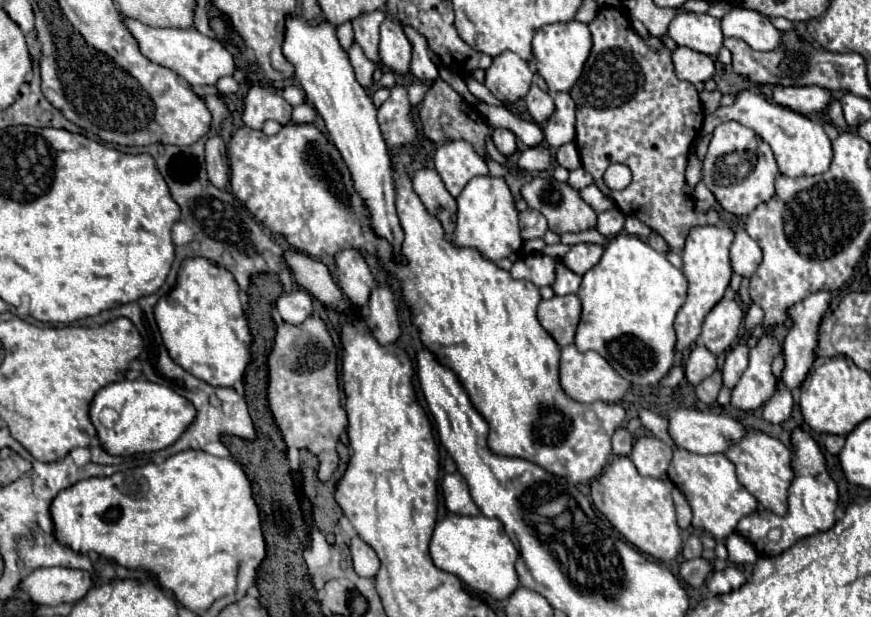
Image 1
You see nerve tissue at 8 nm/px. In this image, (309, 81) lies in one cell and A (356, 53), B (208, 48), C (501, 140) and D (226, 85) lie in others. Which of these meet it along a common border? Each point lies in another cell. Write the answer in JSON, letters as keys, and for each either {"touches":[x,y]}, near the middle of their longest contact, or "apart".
{"A":{"touches":[354,72]},"B":"apart","C":"apart","D":"apart"}

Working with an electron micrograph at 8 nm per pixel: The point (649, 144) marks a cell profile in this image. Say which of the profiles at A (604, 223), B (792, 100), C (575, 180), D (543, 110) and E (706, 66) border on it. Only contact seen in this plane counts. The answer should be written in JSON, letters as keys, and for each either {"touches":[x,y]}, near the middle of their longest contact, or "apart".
{"A":{"touches":[619,210]},"B":"apart","C":{"touches":[589,173]},"D":"apart","E":{"touches":[676,73]}}

